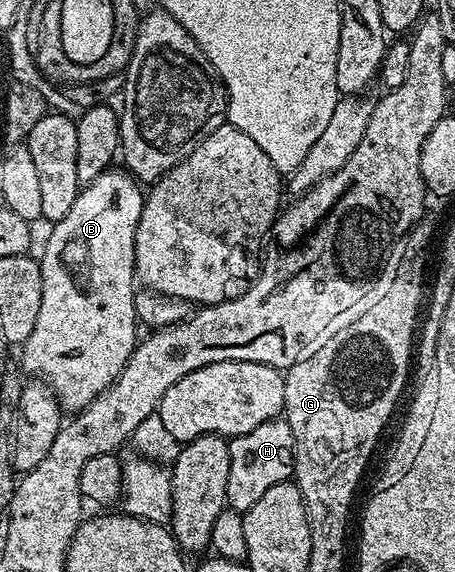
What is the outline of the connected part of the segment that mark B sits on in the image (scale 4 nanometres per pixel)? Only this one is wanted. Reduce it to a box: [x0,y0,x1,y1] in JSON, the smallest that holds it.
[21,169,144,413]

